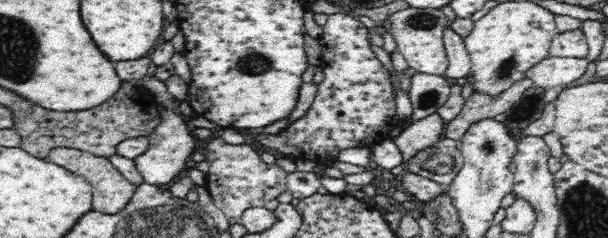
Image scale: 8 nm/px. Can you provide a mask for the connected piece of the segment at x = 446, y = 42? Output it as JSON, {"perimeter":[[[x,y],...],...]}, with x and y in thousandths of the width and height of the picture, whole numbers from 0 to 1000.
{"perimeter":[[[737,113],[730,122],[729,189],[737,239],[737,286],[729,324],[742,349],[770,324],[776,303],[776,256],[763,164]]]}

